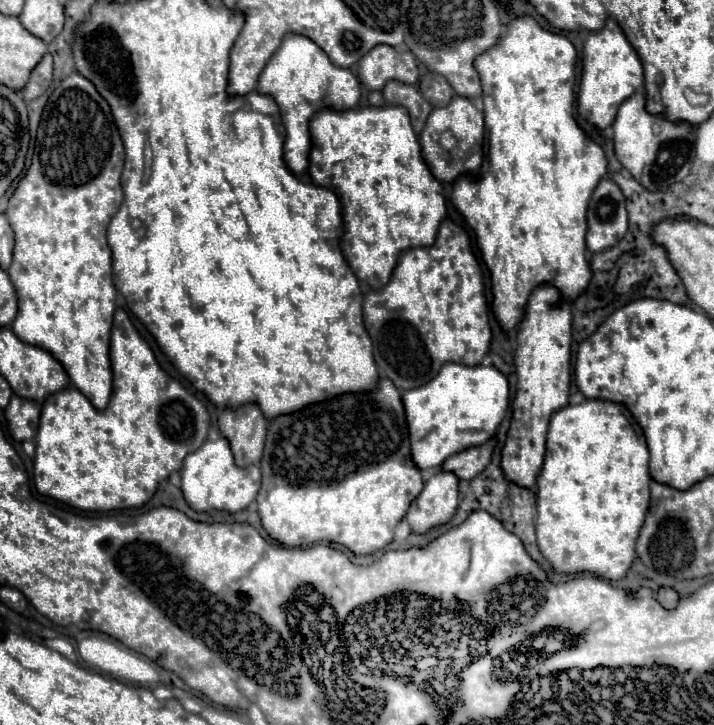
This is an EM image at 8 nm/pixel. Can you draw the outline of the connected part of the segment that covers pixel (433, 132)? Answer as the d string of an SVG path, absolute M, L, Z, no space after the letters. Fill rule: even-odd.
M454 96L448 106L444 108L434 108L426 120L424 130L420 132L420 146L422 146L422 156L426 164L432 168L432 174L440 182L452 184L462 172L476 174L482 166L482 140L484 140L484 120L482 112L472 104L472 100L464 96ZM450 130L456 138L456 146L448 152L440 146L440 134Z

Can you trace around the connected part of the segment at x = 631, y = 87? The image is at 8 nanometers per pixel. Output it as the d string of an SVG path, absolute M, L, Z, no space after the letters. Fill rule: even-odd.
M608 18L602 30L590 32L582 50L582 78L578 90L578 114L598 128L614 122L618 106L644 86L644 70L636 50L626 40L622 28L614 18Z

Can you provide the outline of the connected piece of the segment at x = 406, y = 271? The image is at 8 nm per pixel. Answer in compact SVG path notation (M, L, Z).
M444 218L436 242L426 248L410 248L400 254L390 282L380 290L364 294L364 326L372 338L378 372L390 378L396 388L410 390L426 384L446 362L480 364L492 340L490 308L484 294L484 272L472 250L470 234L450 218Z

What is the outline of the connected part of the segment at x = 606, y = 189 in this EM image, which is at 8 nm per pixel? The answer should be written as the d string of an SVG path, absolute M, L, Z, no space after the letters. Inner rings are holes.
M600 180L588 204L586 248L602 252L616 246L628 230L624 196L612 180Z

